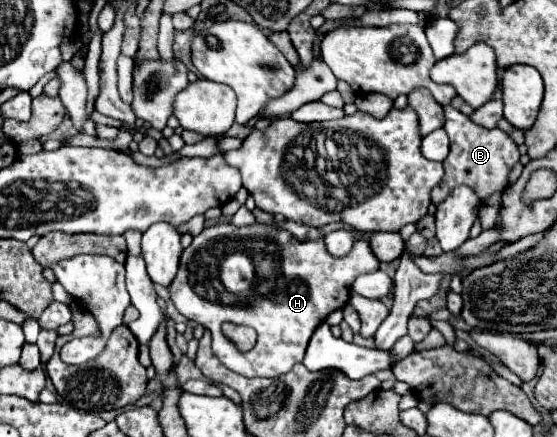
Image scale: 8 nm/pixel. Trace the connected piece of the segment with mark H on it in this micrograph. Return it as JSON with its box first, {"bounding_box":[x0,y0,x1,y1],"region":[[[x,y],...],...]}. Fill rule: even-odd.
{"bounding_box":[169,222,379,378],"region":[[[219,222],[205,228],[201,234],[193,238],[193,242],[183,250],[179,272],[169,286],[171,300],[175,308],[189,320],[199,322],[201,326],[209,328],[213,334],[213,354],[219,358],[223,366],[229,370],[253,378],[265,376],[275,378],[289,372],[295,364],[303,360],[305,348],[313,330],[325,322],[327,314],[343,308],[349,300],[349,290],[353,280],[359,274],[379,270],[379,260],[371,252],[369,240],[357,240],[353,250],[345,258],[333,258],[325,250],[323,240],[297,240],[287,230],[267,224],[251,224],[251,226],[233,226],[231,222]],[[235,322],[245,324],[257,330],[257,344],[253,350],[241,352],[227,336],[223,336],[221,324]]]}

